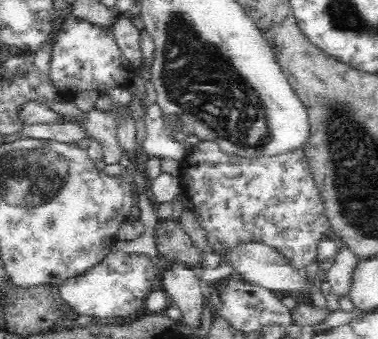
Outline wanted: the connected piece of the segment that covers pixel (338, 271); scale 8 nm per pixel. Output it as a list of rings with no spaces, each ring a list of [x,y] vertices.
[[[344,245],[333,258],[332,266],[327,270],[326,280],[330,284],[334,298],[342,298],[349,294],[353,272],[360,259]]]

